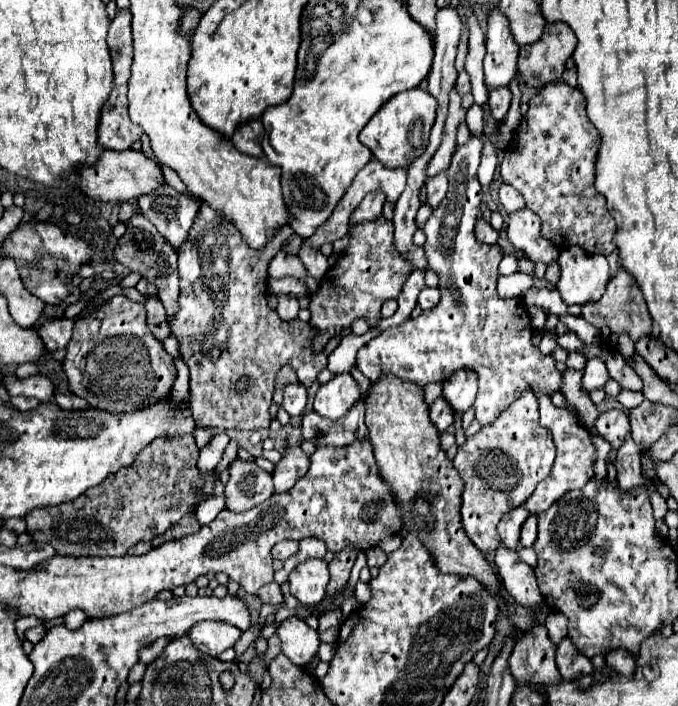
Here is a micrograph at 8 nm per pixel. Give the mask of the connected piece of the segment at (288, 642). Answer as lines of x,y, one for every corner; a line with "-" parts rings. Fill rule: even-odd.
300,618
284,620
276,634
282,640
282,652
296,666
308,666
312,662
312,658
316,656
316,652
318,652
318,646
320,646
318,632
312,630

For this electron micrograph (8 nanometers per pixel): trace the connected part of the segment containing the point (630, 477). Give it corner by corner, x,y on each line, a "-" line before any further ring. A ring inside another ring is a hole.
628,432
622,446
616,450
616,468
618,468
616,478
622,488
630,488
646,482
640,474
640,468
642,468
640,456
642,456
642,448
634,442
632,434

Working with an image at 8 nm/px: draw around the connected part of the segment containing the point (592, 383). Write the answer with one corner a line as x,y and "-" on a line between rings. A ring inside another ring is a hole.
592,358
592,360
588,360
588,362
586,362
584,378
582,378
582,384
584,384
584,388
586,388
586,390
602,388
608,380
610,380
610,376
608,376
606,364
604,364
600,358

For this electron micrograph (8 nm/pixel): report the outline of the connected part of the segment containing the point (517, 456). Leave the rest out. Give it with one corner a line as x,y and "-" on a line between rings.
524,392
492,424
482,426
476,436
458,448
454,466
466,482
460,510
462,526
480,552
488,554
500,546
496,532
500,518
532,496
538,482
550,474
554,456
552,434
538,422
538,402
532,392

